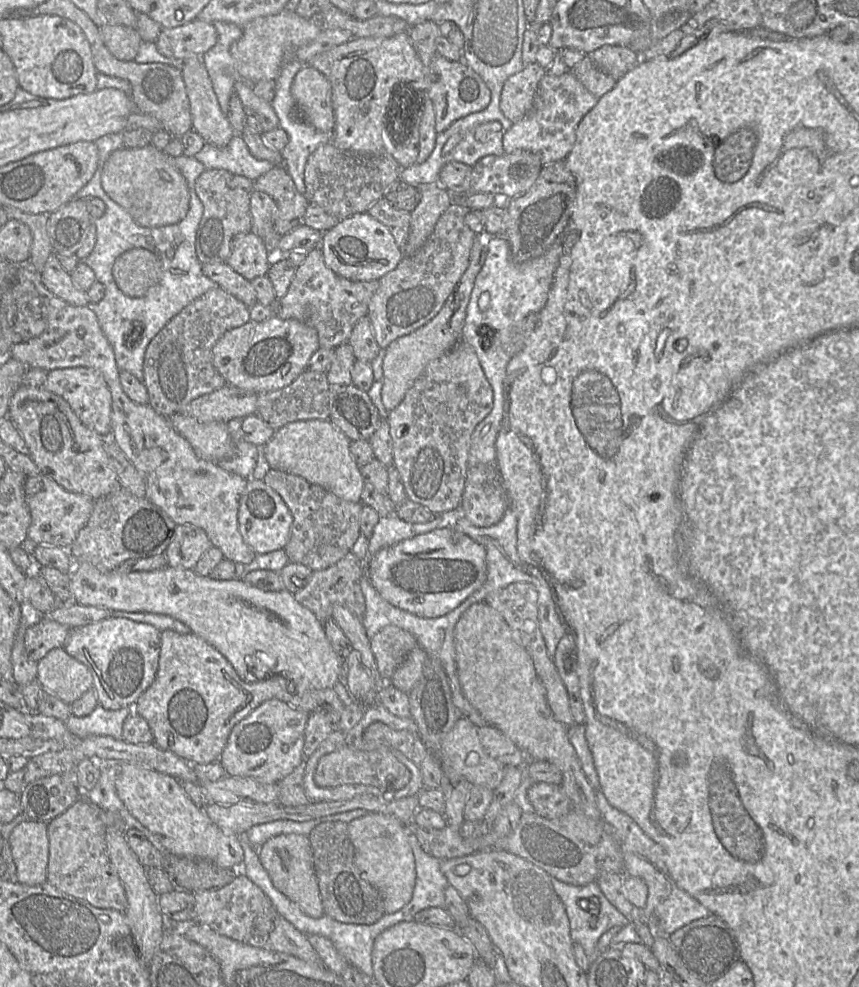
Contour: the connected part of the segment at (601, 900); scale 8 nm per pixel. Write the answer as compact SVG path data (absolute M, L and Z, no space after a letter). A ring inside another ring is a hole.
M550 877L554 891L564 904L570 925L570 935L573 943L583 947L590 965L601 953L597 953L597 942L599 938L613 927L624 927L629 920L621 914L605 897L596 882L589 883L584 886L574 886ZM589 902L597 904L597 909L587 909Z

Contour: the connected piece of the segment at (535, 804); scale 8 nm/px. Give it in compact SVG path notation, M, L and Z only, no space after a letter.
M535 783L527 793L533 812L546 819L562 818L572 809L569 797L560 785Z

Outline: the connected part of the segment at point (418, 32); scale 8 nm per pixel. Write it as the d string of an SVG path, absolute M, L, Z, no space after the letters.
M424 21L412 25L408 35L423 64L423 76L415 82L417 87L428 95L427 90L431 85L430 64L437 54L435 40L440 35L438 25L433 21Z

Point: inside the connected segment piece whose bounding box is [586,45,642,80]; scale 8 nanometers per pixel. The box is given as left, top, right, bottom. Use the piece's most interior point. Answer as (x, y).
(616, 60)

